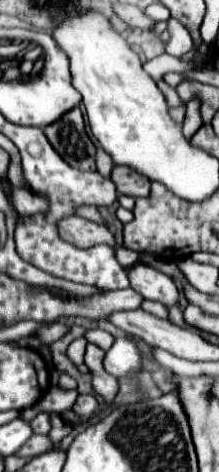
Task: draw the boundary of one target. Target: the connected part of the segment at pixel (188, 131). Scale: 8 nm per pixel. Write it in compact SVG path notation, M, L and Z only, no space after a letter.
M189 101L187 103L187 113L185 113L185 123L183 123L183 135L187 139L191 139L199 131L201 125L203 125L203 121L201 121L201 115L199 115L199 103Z

